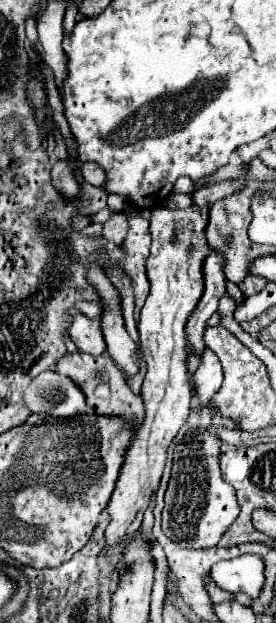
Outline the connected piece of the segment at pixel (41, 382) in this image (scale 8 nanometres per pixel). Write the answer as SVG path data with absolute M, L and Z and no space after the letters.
M43 371L25 387L25 409L31 415L49 417L75 417L87 411L85 393L81 387L57 371Z

